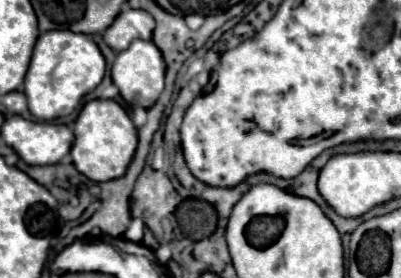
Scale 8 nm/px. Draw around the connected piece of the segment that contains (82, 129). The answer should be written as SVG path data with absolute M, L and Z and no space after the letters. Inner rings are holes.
M88 101L74 123L72 161L92 181L112 181L126 173L138 145L138 131L116 101Z

